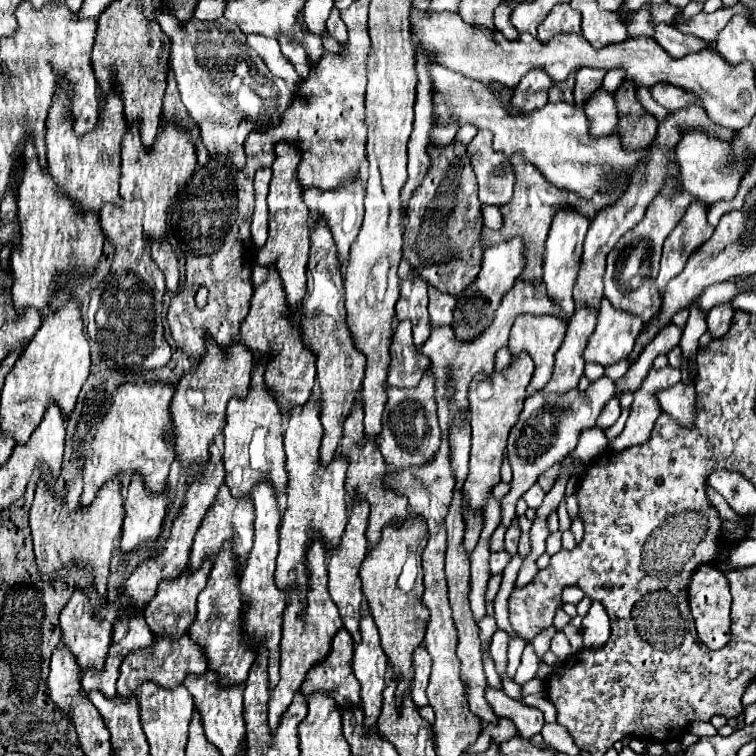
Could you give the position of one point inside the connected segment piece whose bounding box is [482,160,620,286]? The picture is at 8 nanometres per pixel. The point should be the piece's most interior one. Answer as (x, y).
(528, 215)

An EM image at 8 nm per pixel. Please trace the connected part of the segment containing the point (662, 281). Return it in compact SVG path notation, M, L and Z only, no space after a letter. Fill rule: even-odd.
M692 202L674 232L664 242L660 272L656 278L658 290L664 290L666 284L684 270L690 254L702 246L712 232L714 228L706 222L706 206L702 202Z

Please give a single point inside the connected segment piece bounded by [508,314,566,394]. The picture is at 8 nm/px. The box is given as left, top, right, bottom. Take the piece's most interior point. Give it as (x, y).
(539, 336)

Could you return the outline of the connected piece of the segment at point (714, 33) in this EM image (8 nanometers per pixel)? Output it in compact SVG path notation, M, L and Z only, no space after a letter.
M738 2L732 8L720 8L712 14L696 14L690 22L686 22L684 26L680 26L680 16L676 18L676 26L684 32L684 34L692 34L698 36L710 44L714 44L718 40L718 32L726 26L726 22L730 22L730 18L734 14L746 14L746 18L750 18L750 22L754 22L754 12L748 6L742 6L742 2Z

